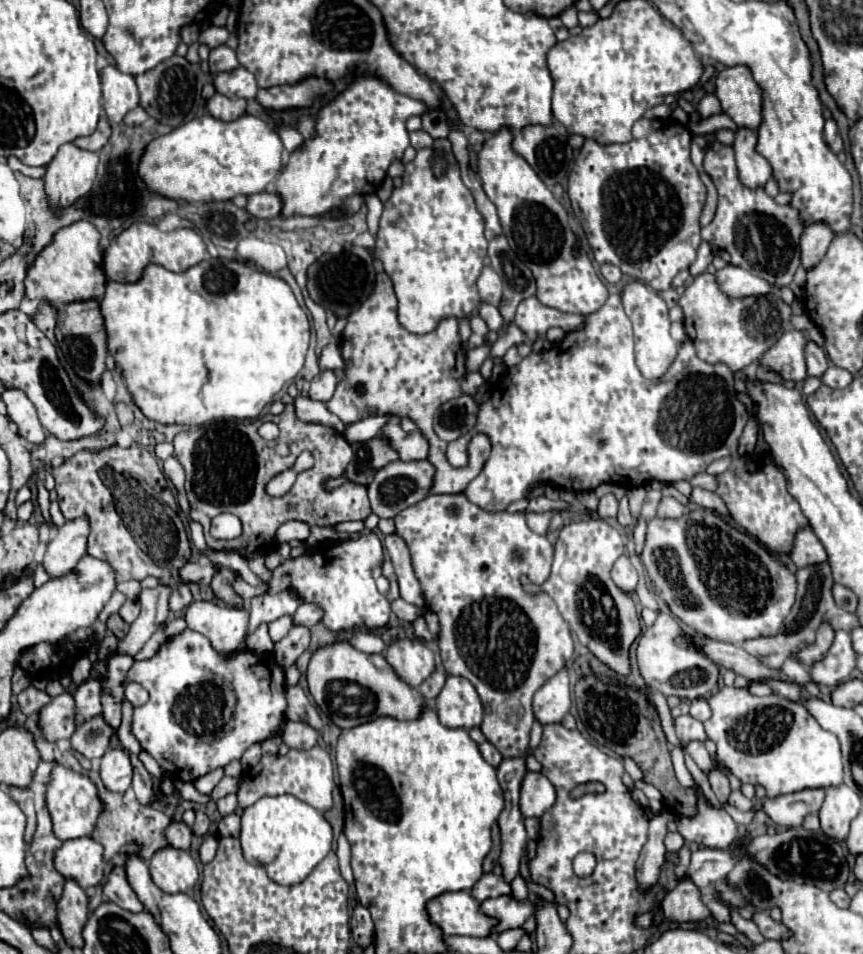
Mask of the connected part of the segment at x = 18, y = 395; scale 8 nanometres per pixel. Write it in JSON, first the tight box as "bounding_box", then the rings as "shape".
{"bounding_box":[2,388,46,444],"shape":[[[12,388],[2,394],[2,400],[8,408],[8,416],[18,424],[20,436],[32,444],[42,444],[42,440],[46,440],[46,432],[36,416],[34,404],[26,398],[26,394]]]}

